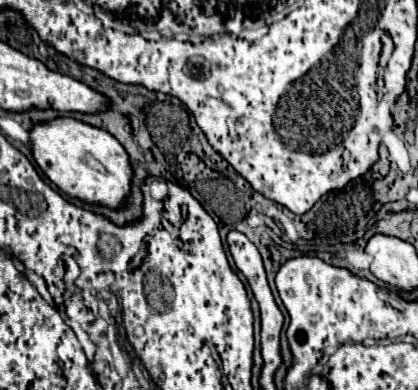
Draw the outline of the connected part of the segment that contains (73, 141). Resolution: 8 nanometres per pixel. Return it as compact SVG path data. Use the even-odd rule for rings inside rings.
M56 117L52 121L34 123L28 131L28 137L28 147L38 167L54 185L58 185L70 197L78 197L88 203L100 203L106 207L118 207L130 193L132 167L128 161L128 153L108 131L72 117ZM84 153L90 153L102 167L94 169L82 163L80 159Z

